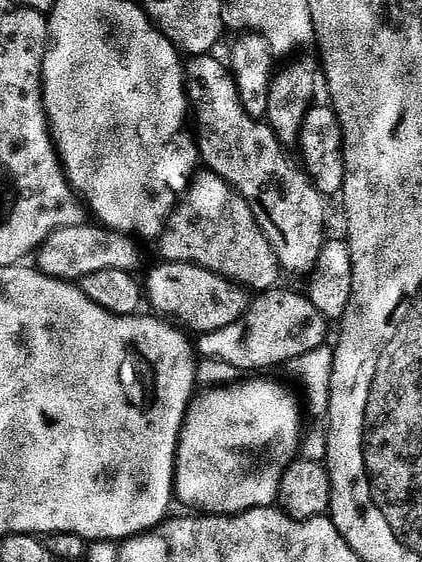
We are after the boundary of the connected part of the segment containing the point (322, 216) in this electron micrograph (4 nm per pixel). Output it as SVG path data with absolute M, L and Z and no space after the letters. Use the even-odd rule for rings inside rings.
M214 55L193 56L186 61L185 76L189 81L194 105L193 116L199 119L197 143L202 163L227 181L240 196L263 194L265 198L251 198L248 206L255 216L259 228L274 240L289 240L289 246L273 246L275 257L279 259L279 267L284 273L303 272L310 274L315 269L317 254L321 254L327 233L328 201L311 183L310 176L298 163L287 157L288 149L275 136L275 130L266 122L254 120L243 109L244 97L237 90L235 77L228 65L214 60ZM285 182L285 184L279 184ZM269 190L285 190L285 194L293 200L271 198Z

